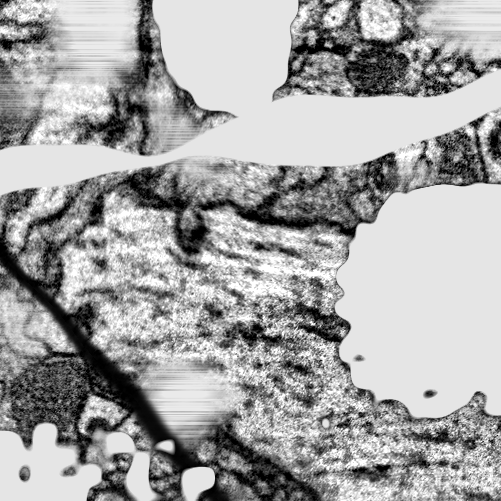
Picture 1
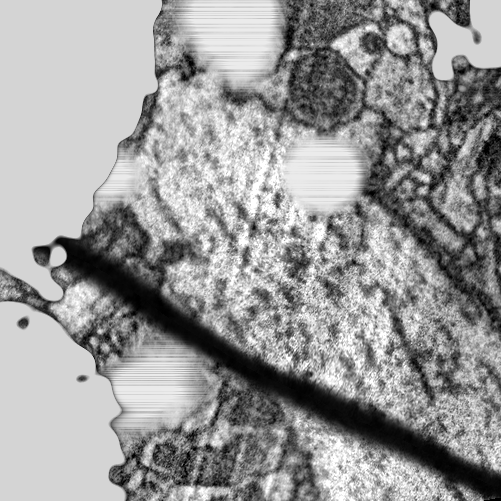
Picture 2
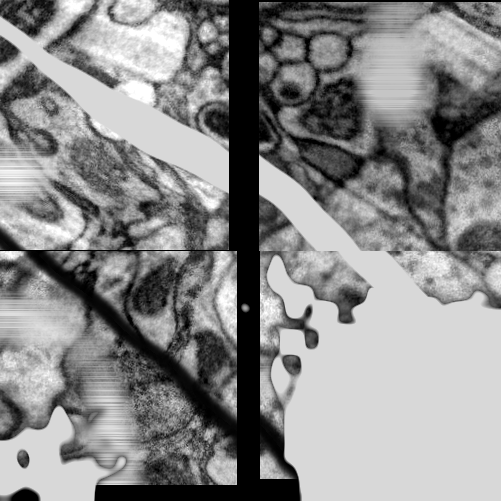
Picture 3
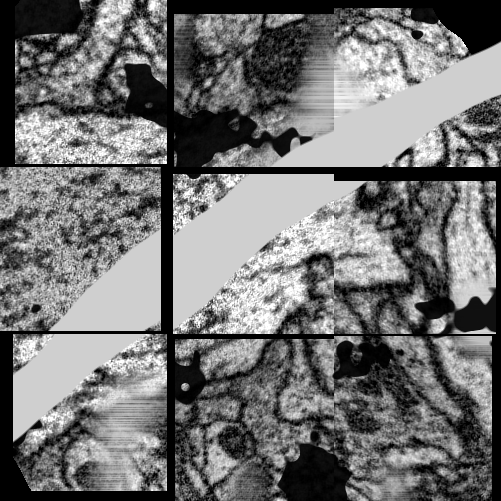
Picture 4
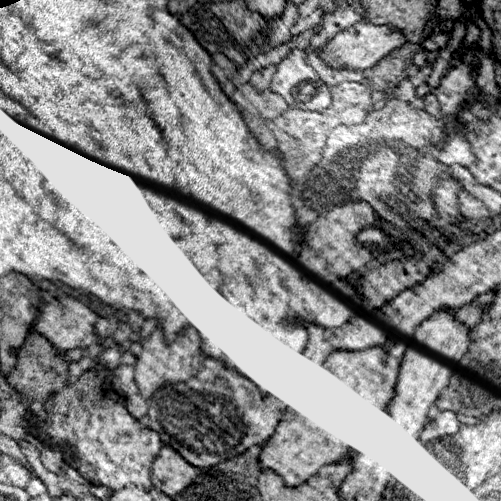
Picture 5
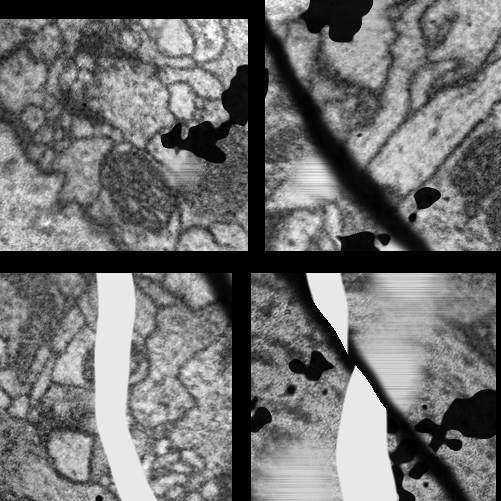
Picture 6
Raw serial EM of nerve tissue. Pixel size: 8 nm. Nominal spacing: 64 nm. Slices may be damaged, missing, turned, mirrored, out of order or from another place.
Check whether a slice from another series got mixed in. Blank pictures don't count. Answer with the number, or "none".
3

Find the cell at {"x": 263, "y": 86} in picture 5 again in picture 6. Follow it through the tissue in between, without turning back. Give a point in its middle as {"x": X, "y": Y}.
{"x": 74, "y": 321}

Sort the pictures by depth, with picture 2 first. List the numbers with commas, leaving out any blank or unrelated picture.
2, 1, 4, 6, 5

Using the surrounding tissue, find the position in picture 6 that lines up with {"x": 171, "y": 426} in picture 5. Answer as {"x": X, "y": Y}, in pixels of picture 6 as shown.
{"x": 128, "y": 163}

